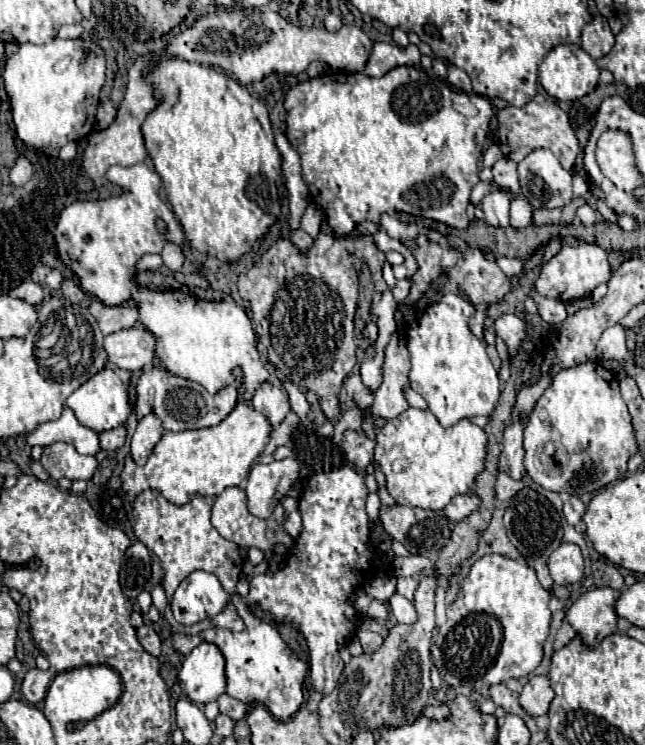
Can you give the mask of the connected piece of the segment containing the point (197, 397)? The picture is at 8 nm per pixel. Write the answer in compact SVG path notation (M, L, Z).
M151 367L151 369L143 371L137 381L135 413L137 413L137 419L143 419L145 415L155 413L163 421L165 429L185 431L185 429L201 429L201 427L217 425L231 413L235 403L237 403L235 387L223 387L219 393L211 395L195 381L177 377L163 367Z

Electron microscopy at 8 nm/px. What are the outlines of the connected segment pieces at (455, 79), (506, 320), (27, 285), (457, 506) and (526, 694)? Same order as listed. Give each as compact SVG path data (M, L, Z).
M449 65L449 69L447 69L447 81L453 87L463 89L465 93L471 93L471 81L469 81L469 77L467 77L467 73L463 69L459 69L455 65Z
M501 315L495 321L495 331L497 337L501 337L509 349L509 357L515 357L517 351L521 349L527 333L525 333L525 321L523 317L515 317L515 315Z
M23 281L19 287L15 287L11 291L13 297L19 297L23 301L29 301L31 305L41 305L43 301L43 289L39 283L33 283L33 281Z
M465 493L465 495L457 495L453 497L453 501L443 509L443 513L451 519L451 521L461 521L465 517L469 517L473 511L477 511L481 505L481 499L473 493Z
M535 675L523 687L523 691L519 695L519 703L529 715L537 717L537 715L547 713L553 697L555 697L555 691L551 689L549 677L547 675Z

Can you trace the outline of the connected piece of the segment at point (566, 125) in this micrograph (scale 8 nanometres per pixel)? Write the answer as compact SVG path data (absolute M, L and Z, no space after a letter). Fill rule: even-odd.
M539 93L525 107L505 107L505 109L501 109L497 113L497 119L499 119L499 129L497 129L499 147L501 147L501 151L507 159L519 163L533 149L545 147L545 149L551 149L557 155L557 159L561 161L561 165L567 171L573 171L573 163L579 155L579 143L577 143L575 131L571 129L567 113L553 99Z

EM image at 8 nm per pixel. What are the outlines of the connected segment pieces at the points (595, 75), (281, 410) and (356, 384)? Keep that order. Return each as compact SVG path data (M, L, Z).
M563 43L563 45L557 45L553 47L541 67L539 67L539 81L543 85L543 89L559 99L559 101L575 101L575 99L581 99L585 97L587 93L591 93L599 81L599 67L597 63L583 51L581 45L569 45L569 43Z
M267 381L259 385L259 389L255 391L251 403L257 411L261 411L271 421L273 427L279 425L285 419L285 415L291 411L287 393L281 387L275 387Z
M357 373L349 375L347 381L345 381L345 389L347 389L347 395L365 411L371 407L371 401L373 401L373 395L369 393L369 389L361 383L361 377Z

